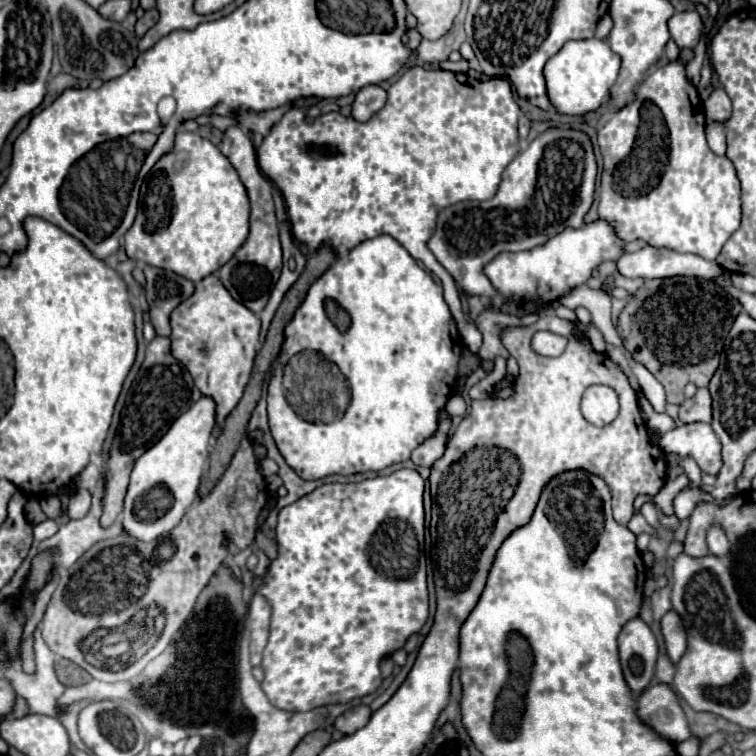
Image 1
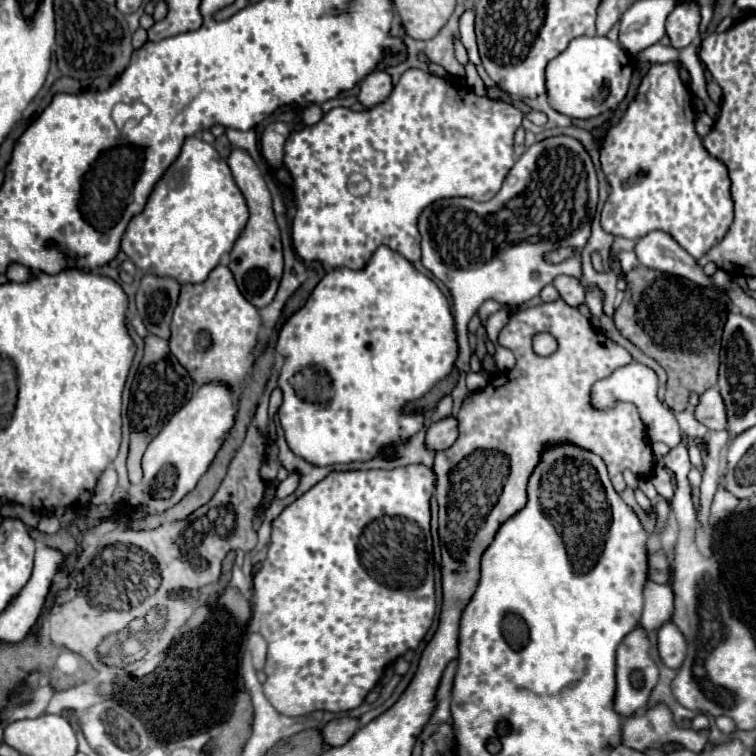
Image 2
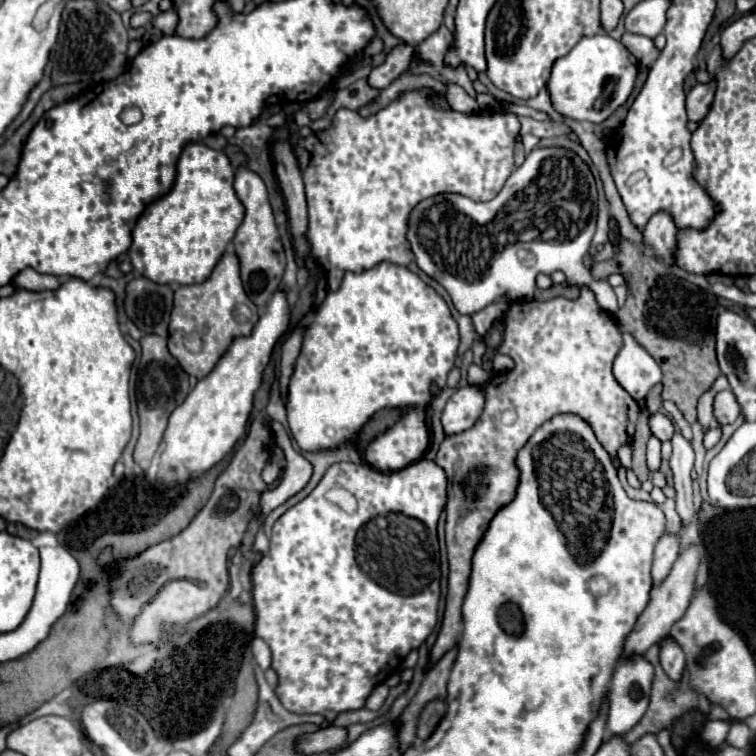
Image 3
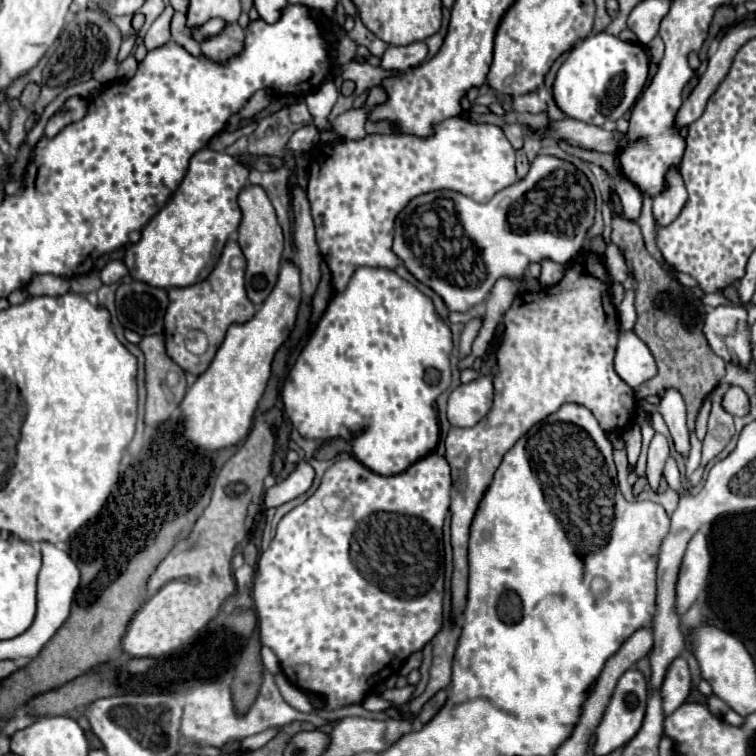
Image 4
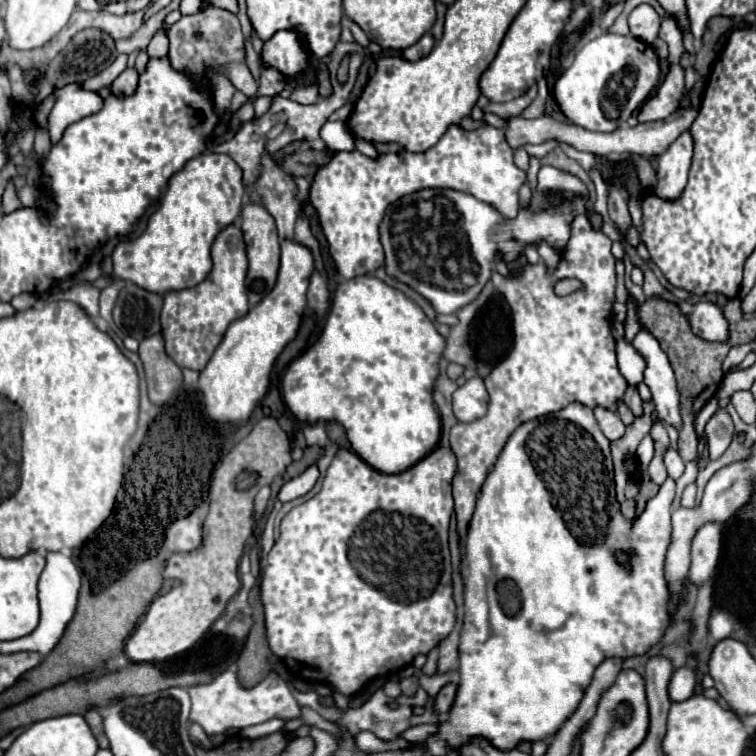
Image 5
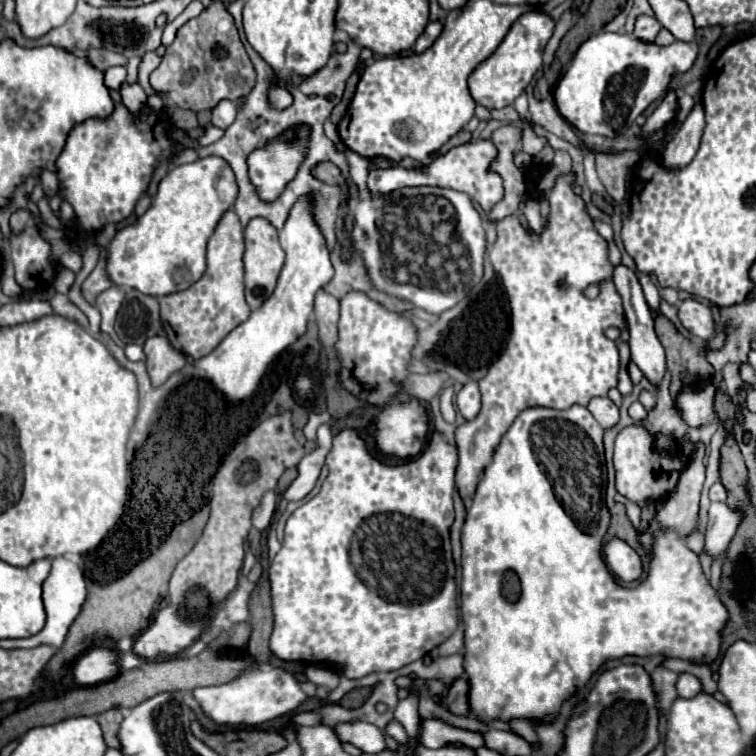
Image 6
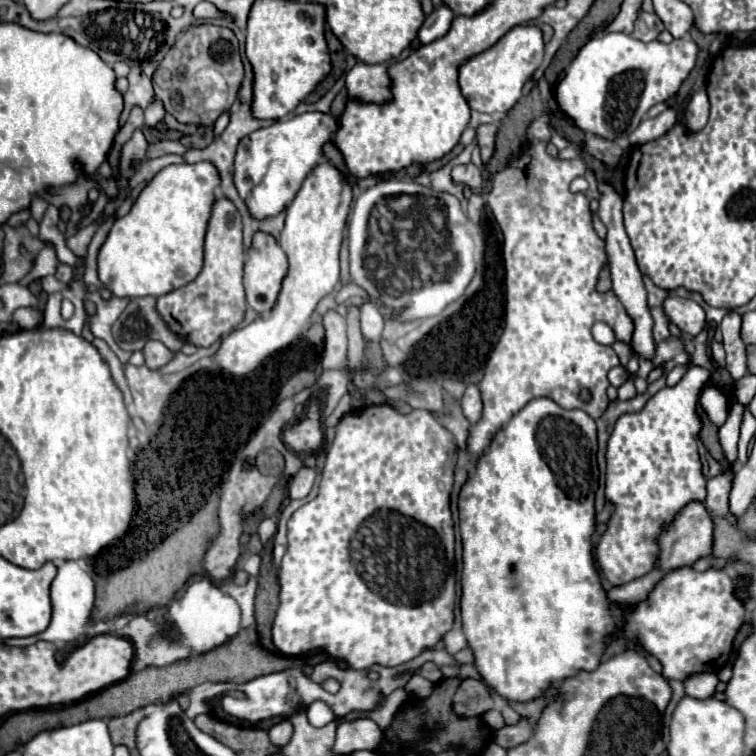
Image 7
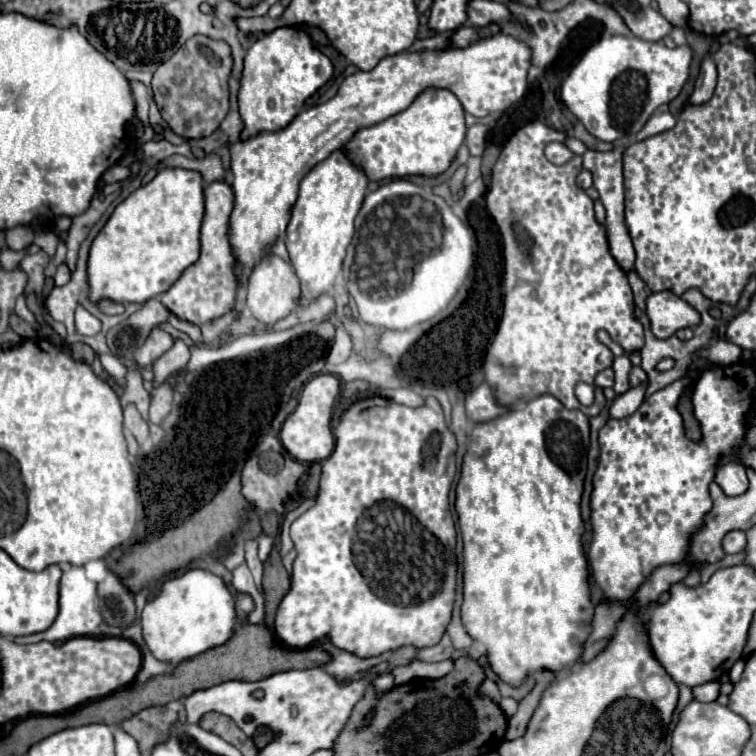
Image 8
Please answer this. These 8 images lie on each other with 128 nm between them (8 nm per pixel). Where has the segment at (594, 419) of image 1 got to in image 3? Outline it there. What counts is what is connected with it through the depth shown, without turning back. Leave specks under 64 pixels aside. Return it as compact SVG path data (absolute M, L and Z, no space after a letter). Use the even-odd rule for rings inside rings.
M628 332L622 334L624 344L616 356L614 376L620 386L634 398L644 400L648 390L660 382L662 372L656 360ZM654 414L654 416L650 416L650 430L652 430L652 434L656 436L656 438L660 438L662 442L664 440L670 440L672 438L672 434L674 434L674 426L672 426L672 422L664 416L664 414Z

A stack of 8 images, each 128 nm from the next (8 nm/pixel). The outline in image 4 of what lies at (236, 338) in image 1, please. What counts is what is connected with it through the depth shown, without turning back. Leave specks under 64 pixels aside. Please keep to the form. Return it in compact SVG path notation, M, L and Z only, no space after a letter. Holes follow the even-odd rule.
M228 240L224 244L224 250L220 254L220 260L218 260L216 268L212 270L212 274L204 282L198 282L194 286L186 286L186 288L168 290L170 304L168 304L168 310L166 310L166 316L164 316L166 352L182 370L200 376L210 366L216 350L220 348L220 344L226 336L228 326L236 324L236 322L248 322L254 316L256 308L250 302L245 289L245 270L246 258L244 258L238 242ZM234 258L242 258L242 268L236 268L236 270L232 268ZM190 330L202 330L208 336L208 350L200 356L192 354L184 344L184 336Z

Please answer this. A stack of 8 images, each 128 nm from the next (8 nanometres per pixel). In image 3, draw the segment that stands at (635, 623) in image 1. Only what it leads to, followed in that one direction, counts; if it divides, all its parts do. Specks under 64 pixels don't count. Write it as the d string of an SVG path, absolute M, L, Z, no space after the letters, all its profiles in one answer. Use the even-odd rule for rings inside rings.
M634 656L616 666L612 682L610 682L610 692L608 692L610 710L608 710L608 722L606 722L612 736L624 736L640 722L640 718L644 716L644 712L648 708L652 678L654 678L654 668L642 656Z

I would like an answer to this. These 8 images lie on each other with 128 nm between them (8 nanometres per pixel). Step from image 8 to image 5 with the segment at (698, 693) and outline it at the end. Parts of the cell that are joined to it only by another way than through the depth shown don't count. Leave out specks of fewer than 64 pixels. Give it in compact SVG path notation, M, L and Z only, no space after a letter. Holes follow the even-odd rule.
M682 666L680 670L676 670L672 674L672 680L668 686L668 696L672 702L682 702L694 694L694 688L696 688L694 670L690 670L688 666Z

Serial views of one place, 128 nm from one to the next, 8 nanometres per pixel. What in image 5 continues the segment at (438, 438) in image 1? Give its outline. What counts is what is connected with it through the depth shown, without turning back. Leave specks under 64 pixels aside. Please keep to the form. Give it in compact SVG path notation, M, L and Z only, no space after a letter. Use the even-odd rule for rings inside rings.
M476 376L466 380L466 384L454 392L452 404L454 404L454 414L460 422L472 422L482 418L488 408L488 392L484 388L482 378Z

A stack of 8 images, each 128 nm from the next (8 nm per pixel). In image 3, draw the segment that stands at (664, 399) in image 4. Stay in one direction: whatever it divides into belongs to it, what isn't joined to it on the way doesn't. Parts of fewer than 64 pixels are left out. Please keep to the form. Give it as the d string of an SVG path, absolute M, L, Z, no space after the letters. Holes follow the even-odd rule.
M682 434L672 436L672 458L670 468L674 474L674 488L676 488L676 510L682 518L682 524L688 524L694 516L692 506L692 466L694 466L694 450L690 440L686 440Z

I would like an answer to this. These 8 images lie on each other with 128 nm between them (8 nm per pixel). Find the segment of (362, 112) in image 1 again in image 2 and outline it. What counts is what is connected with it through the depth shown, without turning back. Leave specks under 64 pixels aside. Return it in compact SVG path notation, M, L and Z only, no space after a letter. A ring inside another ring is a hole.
M372 72L362 80L358 100L366 108L372 108L382 100L386 100L390 92L392 92L392 76L386 72Z

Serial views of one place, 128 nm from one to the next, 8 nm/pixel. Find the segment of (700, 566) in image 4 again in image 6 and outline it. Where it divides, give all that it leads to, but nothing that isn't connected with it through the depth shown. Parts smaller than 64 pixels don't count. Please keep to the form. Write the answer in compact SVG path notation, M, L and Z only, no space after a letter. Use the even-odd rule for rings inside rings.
M712 502L708 512L708 532L704 550L714 558L724 554L742 520L742 508L730 508L726 502Z

